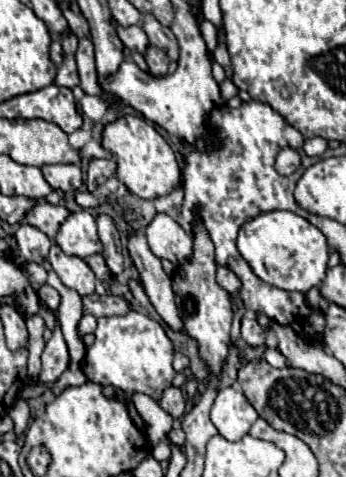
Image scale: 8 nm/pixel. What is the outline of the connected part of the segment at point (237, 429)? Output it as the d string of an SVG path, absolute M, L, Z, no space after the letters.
M232 386L222 388L218 392L210 412L212 424L230 442L236 442L242 436L246 436L256 418L258 412L254 410L254 406L246 400L246 396L240 390Z

